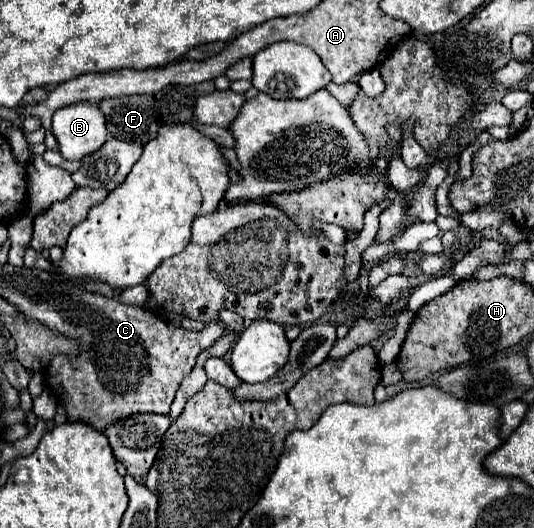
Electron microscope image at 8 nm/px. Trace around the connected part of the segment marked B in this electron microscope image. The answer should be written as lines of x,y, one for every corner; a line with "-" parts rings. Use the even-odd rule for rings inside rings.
75,103
53,115
53,135
67,161
81,161
107,141
105,117
93,103

